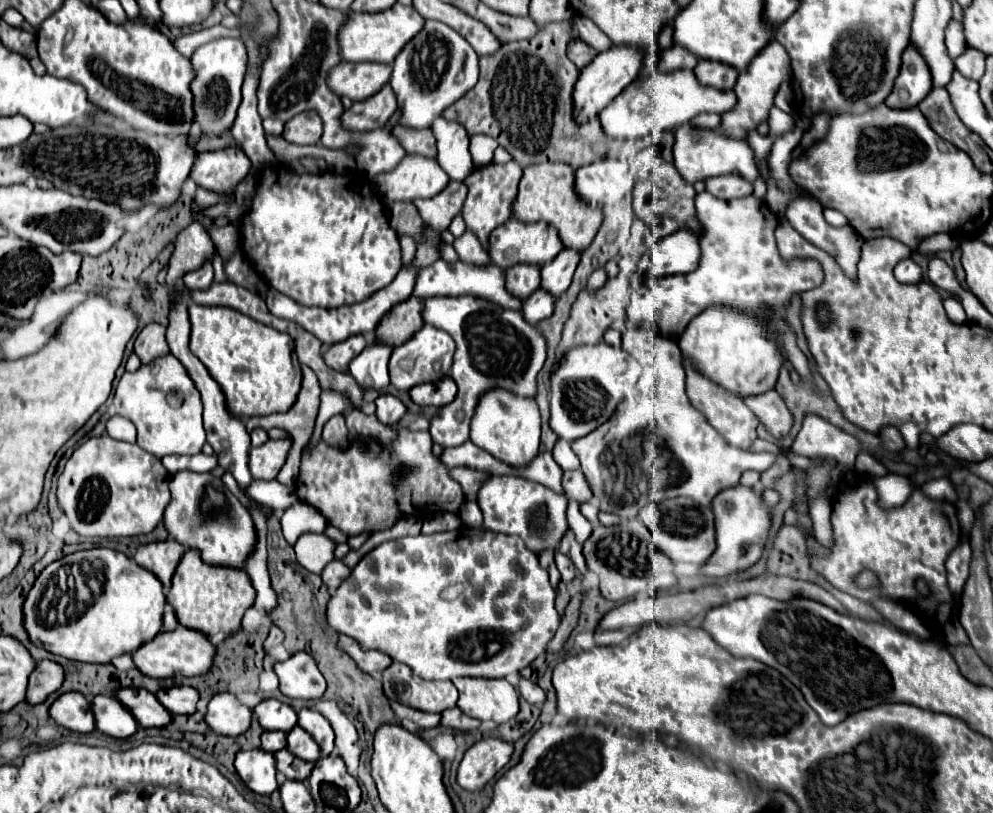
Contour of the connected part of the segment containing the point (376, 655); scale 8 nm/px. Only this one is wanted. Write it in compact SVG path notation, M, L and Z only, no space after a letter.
M342 636L340 638L340 648L344 648L360 666L360 670L368 672L368 674L380 674L388 664L392 664L392 658L388 658L388 654L382 654L380 650L364 650L354 638L350 636Z

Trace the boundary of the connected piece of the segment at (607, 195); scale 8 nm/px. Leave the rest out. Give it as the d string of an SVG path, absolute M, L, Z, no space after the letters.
M598 160L576 170L576 194L594 206L618 202L626 190L632 190L634 178L624 160Z

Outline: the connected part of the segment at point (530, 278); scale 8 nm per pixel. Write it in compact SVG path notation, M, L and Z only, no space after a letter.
M512 266L506 270L506 290L520 300L526 300L540 288L540 270L536 266Z

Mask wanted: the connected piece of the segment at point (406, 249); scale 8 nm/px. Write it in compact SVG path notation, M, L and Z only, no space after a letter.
M400 236L400 246L402 246L402 266L410 268L416 258L416 242L410 236Z

